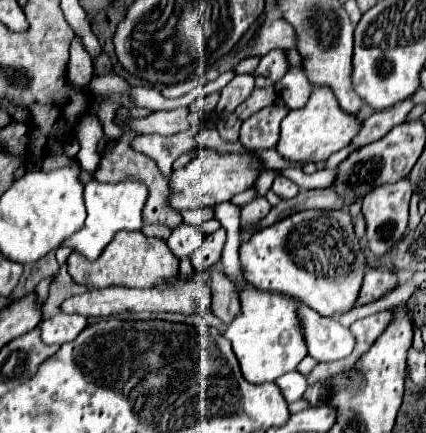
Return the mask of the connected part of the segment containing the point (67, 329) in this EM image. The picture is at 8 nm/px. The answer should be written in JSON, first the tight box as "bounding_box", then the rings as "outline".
{"bounding_box":[39,314,87,344],"outline":[[[63,314],[45,320],[39,324],[41,338],[47,344],[65,344],[79,336],[79,332],[87,326],[87,318],[81,314]]]}

